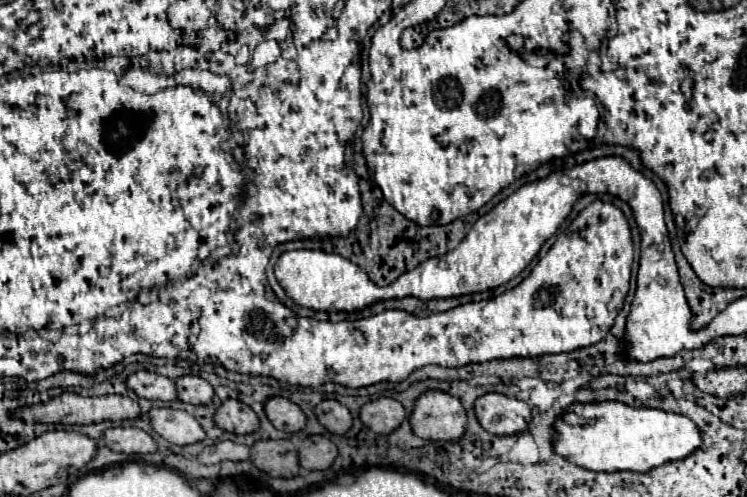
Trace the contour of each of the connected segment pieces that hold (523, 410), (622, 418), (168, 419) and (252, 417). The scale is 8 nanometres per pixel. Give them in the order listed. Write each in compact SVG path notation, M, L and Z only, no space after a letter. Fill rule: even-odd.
M485 393L475 399L475 415L485 431L493 435L511 435L527 431L531 407L515 397Z
M621 401L573 403L567 411L587 419L587 425L567 425L561 417L553 429L553 449L573 465L591 471L649 471L667 461L683 459L701 445L697 425L685 415L667 413L651 407L629 407Z
M155 407L149 411L151 427L169 443L189 445L205 439L205 431L189 413L171 407Z
M237 399L223 401L213 419L217 421L219 429L231 431L231 433L241 433L241 435L251 433L259 427L259 419L257 419L255 411Z

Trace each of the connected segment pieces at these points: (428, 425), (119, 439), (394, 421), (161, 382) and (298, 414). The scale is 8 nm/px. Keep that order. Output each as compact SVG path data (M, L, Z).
M429 389L417 397L409 423L413 433L421 439L457 441L465 431L467 417L457 397Z
M109 427L103 433L103 441L117 453L153 453L157 449L151 435L137 427Z
M379 397L361 407L359 419L371 431L387 435L395 427L401 425L401 421L405 419L405 409L399 401L395 401L391 397Z
M137 371L129 375L127 389L135 391L137 397L145 397L145 399L161 399L161 401L177 399L175 383L163 375L149 373L149 371Z
M269 397L265 401L265 413L269 417L269 421L275 425L275 429L293 433L305 427L305 415L303 411L289 399L285 397Z

